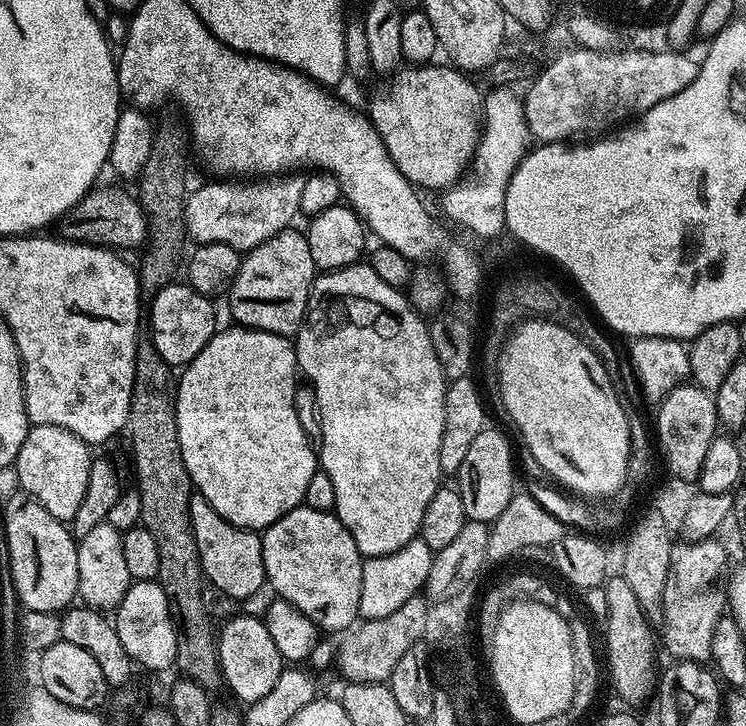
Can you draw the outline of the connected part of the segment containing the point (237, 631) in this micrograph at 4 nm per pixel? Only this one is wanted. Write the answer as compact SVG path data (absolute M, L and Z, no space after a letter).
M259 615L236 616L226 621L224 629L218 632L218 655L223 682L228 683L229 690L244 706L263 698L274 687L274 682L278 682L286 667L285 660L278 654L278 646L274 646L274 638L270 638L270 630L266 630Z

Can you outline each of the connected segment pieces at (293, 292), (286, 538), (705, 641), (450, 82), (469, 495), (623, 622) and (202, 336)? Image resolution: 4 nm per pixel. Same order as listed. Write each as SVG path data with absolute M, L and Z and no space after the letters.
M285 230L266 238L257 248L252 248L241 259L240 269L234 278L232 288L226 297L228 308L237 325L257 328L259 332L269 332L289 338L295 337L304 325L304 316L308 312L308 296L312 292L312 282L318 275L314 258L310 258L310 242L303 231Z
M303 506L290 510L262 532L262 558L267 583L279 599L290 602L328 634L343 633L357 623L364 560L358 546L332 512Z
M709 538L673 543L666 590L662 594L662 648L673 656L673 661L703 666L711 661L710 638L713 637L714 626L726 612L724 579L729 571L728 552L718 541Z
M416 66L396 84L396 89L385 100L376 100L366 115L376 127L376 133L382 138L390 158L398 170L417 189L447 189L455 185L465 175L467 168L476 159L476 148L480 145L482 121L484 119L484 96L476 89L475 79L469 78L455 66L436 68L437 66Z
M486 426L470 442L470 450L462 461L458 473L458 491L462 498L462 506L466 506L466 514L469 520L477 520L486 525L491 525L493 520L510 506L514 493L517 491L516 468L512 465L512 448L508 440L492 426Z
M616 574L611 577L603 585L602 593L604 592L604 604L608 607L608 633L605 634L604 640L608 643L608 668L606 664L606 672L612 675L612 684L616 687L616 692L621 696L622 699L625 700L628 704L644 704L648 699L650 701L653 699L654 693L657 691L657 683L658 683L658 669L656 670L656 648L658 652L658 640L652 637L652 632L654 632L653 625L648 623L646 617L644 617L644 611L642 610L642 606L638 606L638 597L634 594L634 589L630 585L626 583L626 578L623 574Z
M186 282L168 284L162 290L158 290L158 294L151 297L150 304L152 304L152 321L150 321L152 341L158 354L162 354L162 358L166 358L166 362L170 365L189 364L218 331L216 308L212 305L215 303L209 297L198 294L198 290L194 290Z

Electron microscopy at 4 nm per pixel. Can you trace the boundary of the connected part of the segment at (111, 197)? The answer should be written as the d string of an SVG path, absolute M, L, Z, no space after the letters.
M103 184L93 187L93 189L89 191L87 195L85 195L83 199L81 199L79 203L75 205L75 207L72 208L72 211L67 213L61 219L61 222L59 223L58 226L60 227L61 230L61 232L59 232L61 234L61 237L63 239L68 239L70 241L73 241L75 243L94 244L97 247L111 247L118 250L124 250L120 248L134 248L138 245L139 245L138 247L141 247L145 243L145 240L147 239L147 220L144 216L144 211L141 210L139 199L137 197L134 197L133 195L131 197L124 189L118 186L102 186L102 185Z

